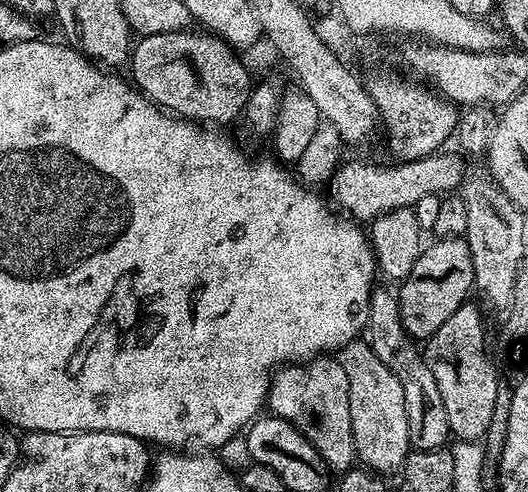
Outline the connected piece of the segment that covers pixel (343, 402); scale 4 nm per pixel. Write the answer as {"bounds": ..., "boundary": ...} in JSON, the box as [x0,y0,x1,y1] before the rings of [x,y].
{"bounds":[267,357,357,473],"boundary":[[[318,357],[307,363],[285,365],[272,376],[267,407],[272,414],[295,425],[333,473],[344,473],[357,459],[355,437],[351,429],[351,397],[347,373],[333,357]]]}

